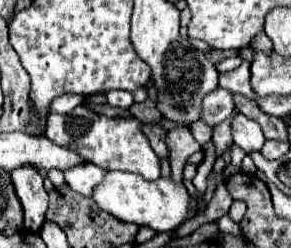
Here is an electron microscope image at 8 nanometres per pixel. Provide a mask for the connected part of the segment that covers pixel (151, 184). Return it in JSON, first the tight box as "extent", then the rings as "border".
{"extent":[93,170,195,232],"border":[[[111,170],[107,172],[105,180],[95,188],[93,200],[99,204],[101,210],[107,210],[115,218],[123,222],[133,222],[137,226],[149,226],[155,232],[169,232],[173,228],[179,228],[181,224],[185,224],[189,218],[195,216],[193,212],[189,212],[191,196],[185,184],[175,182],[171,176],[145,180],[145,178],[139,178],[139,174]]]}

